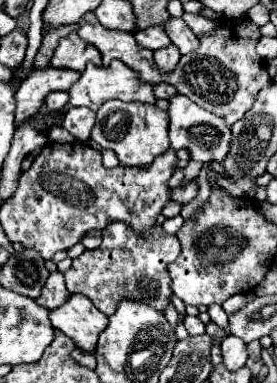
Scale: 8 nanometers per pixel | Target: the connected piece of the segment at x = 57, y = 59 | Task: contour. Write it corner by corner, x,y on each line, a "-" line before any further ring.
77,32
63,38
59,42
53,58
51,58
51,66
69,68
69,70
75,70
75,72
83,72
87,62
93,62
93,64
101,66
101,54
95,46
81,40
77,36

